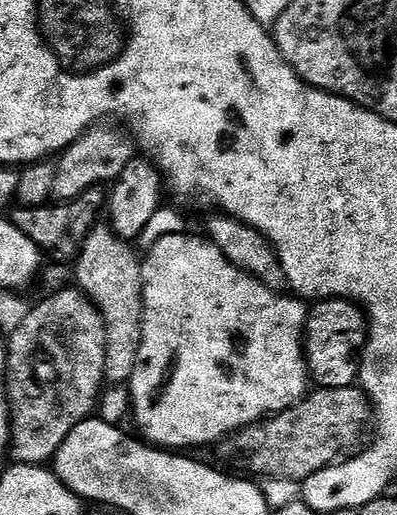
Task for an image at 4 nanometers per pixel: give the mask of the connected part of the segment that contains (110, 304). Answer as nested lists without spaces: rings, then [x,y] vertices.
[[[97,224],[91,229],[79,257],[73,263],[78,289],[87,295],[105,320],[107,329],[107,347],[105,348],[104,379],[108,383],[130,383],[133,372],[137,368],[137,352],[141,348],[141,332],[143,331],[143,264],[140,255],[135,255],[136,247],[123,238],[119,238],[110,225]]]

